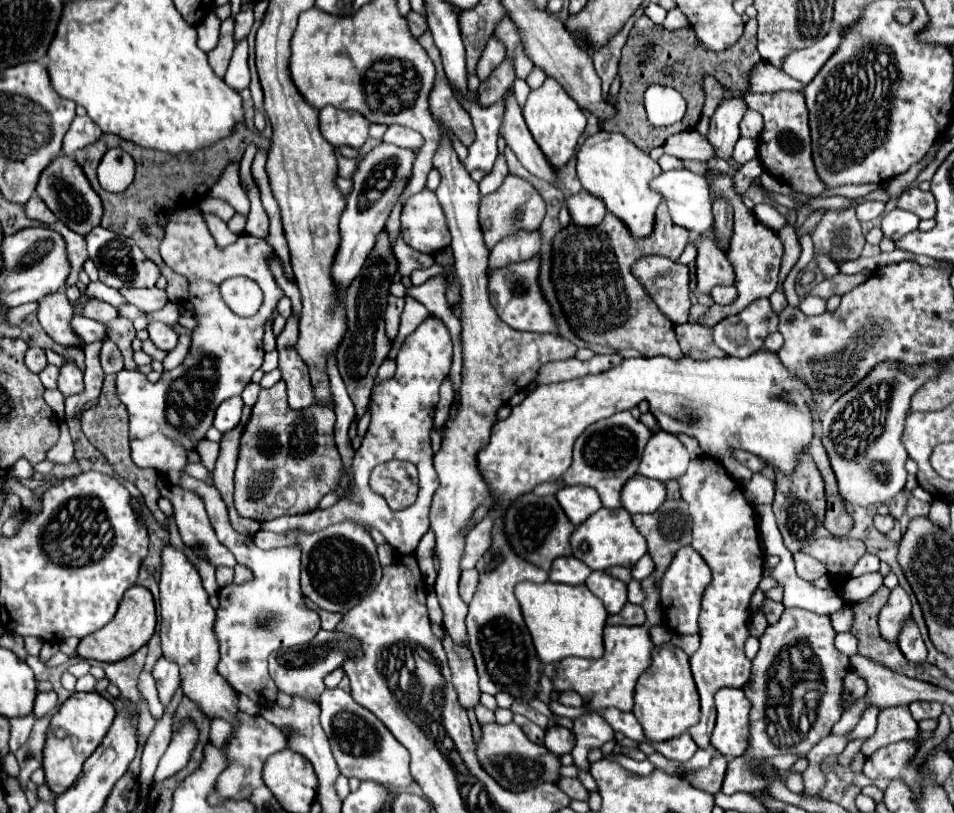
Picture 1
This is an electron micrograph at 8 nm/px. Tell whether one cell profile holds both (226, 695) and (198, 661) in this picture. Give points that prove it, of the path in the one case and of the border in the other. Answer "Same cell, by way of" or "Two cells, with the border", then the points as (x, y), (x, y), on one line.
Same cell, by way of (205, 683)

